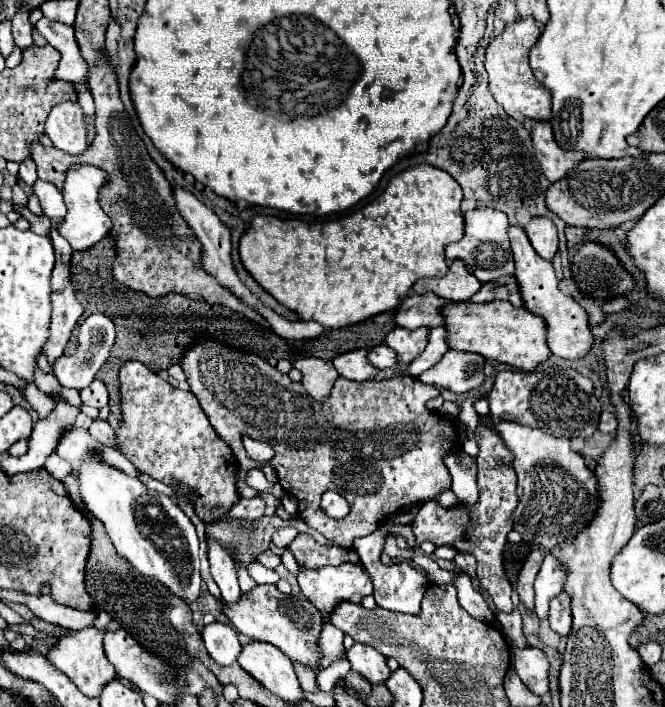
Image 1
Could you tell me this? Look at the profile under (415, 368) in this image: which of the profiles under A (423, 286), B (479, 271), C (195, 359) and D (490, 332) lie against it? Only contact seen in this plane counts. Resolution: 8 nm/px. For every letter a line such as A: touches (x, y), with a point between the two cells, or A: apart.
A: apart
B: apart
C: touches (410, 376)
D: touches (445, 337)

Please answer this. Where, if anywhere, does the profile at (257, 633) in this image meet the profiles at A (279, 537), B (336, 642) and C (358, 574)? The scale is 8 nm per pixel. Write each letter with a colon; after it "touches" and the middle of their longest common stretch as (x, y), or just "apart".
A: apart
B: touches (320, 646)
C: touches (316, 607)

